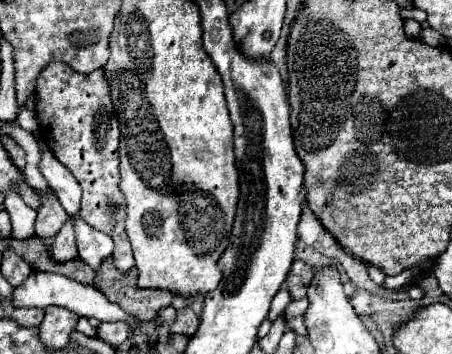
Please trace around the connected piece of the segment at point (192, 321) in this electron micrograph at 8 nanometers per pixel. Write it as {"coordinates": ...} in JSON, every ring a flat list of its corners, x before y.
{"coordinates":[[184,307,184,309,176,311,176,321,172,325,172,333,184,333,184,335,192,337,196,333,198,325,200,325,200,317,190,307]]}

